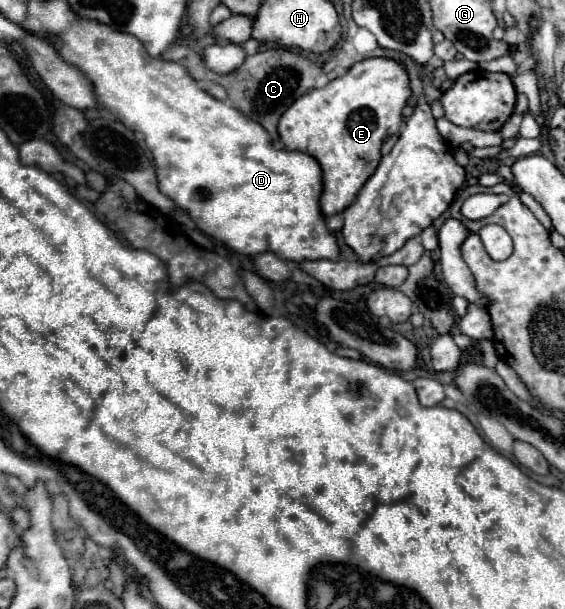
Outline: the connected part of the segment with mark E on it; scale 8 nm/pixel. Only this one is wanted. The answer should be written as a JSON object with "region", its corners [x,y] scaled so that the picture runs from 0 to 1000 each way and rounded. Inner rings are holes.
{"region":[[[651,95],[627,105],[612,125],[588,131],[581,141],[566,148],[549,148],[531,158],[496,194],[492,220],[503,236],[503,246],[531,246],[563,263],[570,276],[570,322],[566,345],[570,351],[591,355],[616,342],[634,322],[644,299],[662,286],[676,253],[673,243],[683,227],[697,223],[712,207],[712,177],[726,161],[722,122],[719,112],[690,95]]]}

